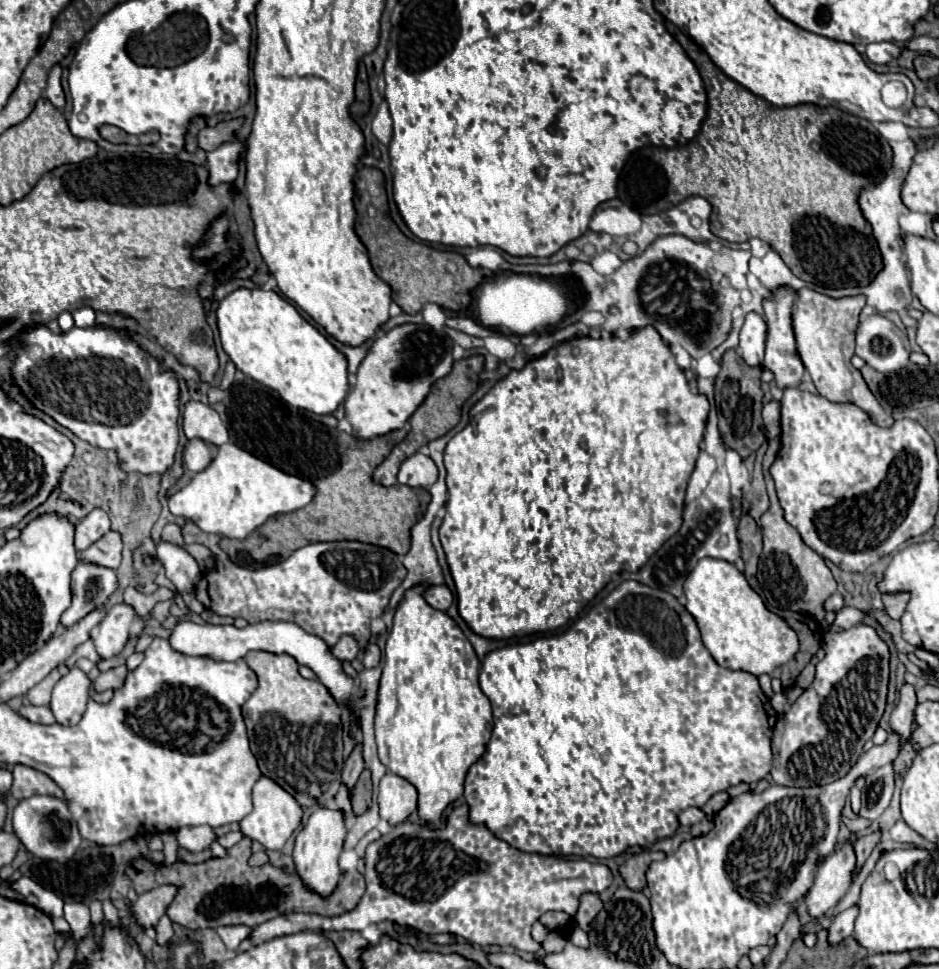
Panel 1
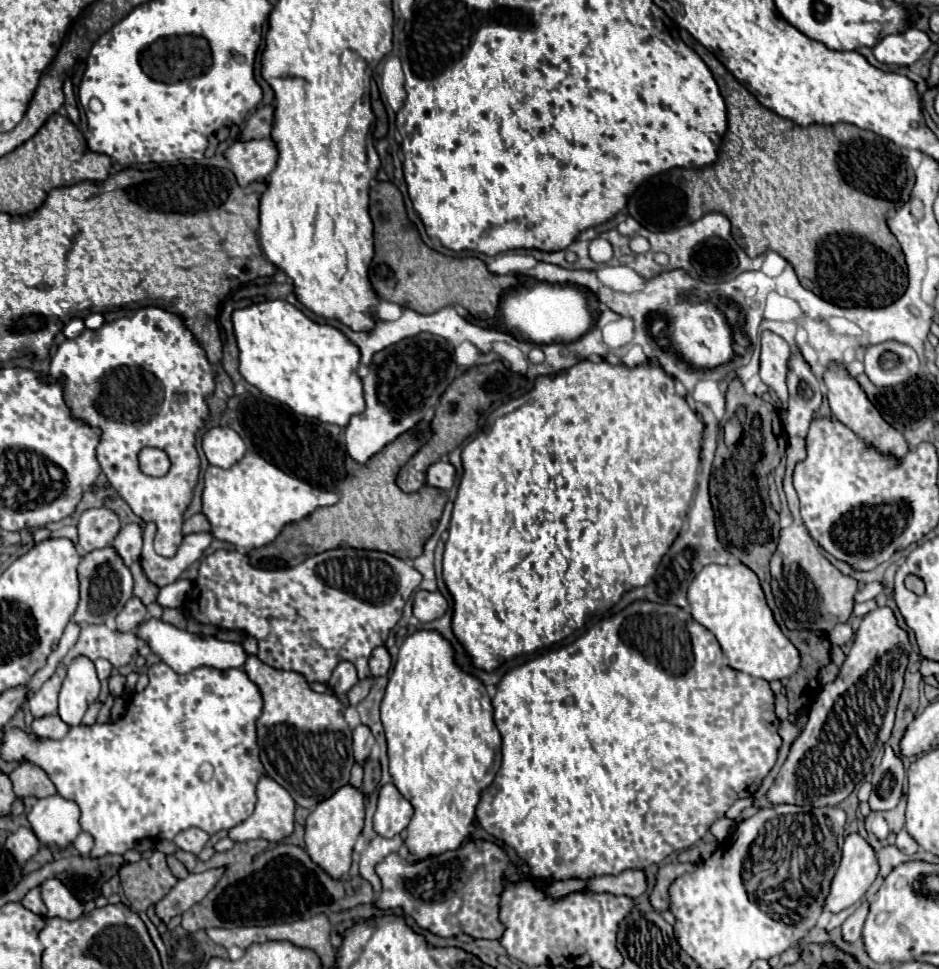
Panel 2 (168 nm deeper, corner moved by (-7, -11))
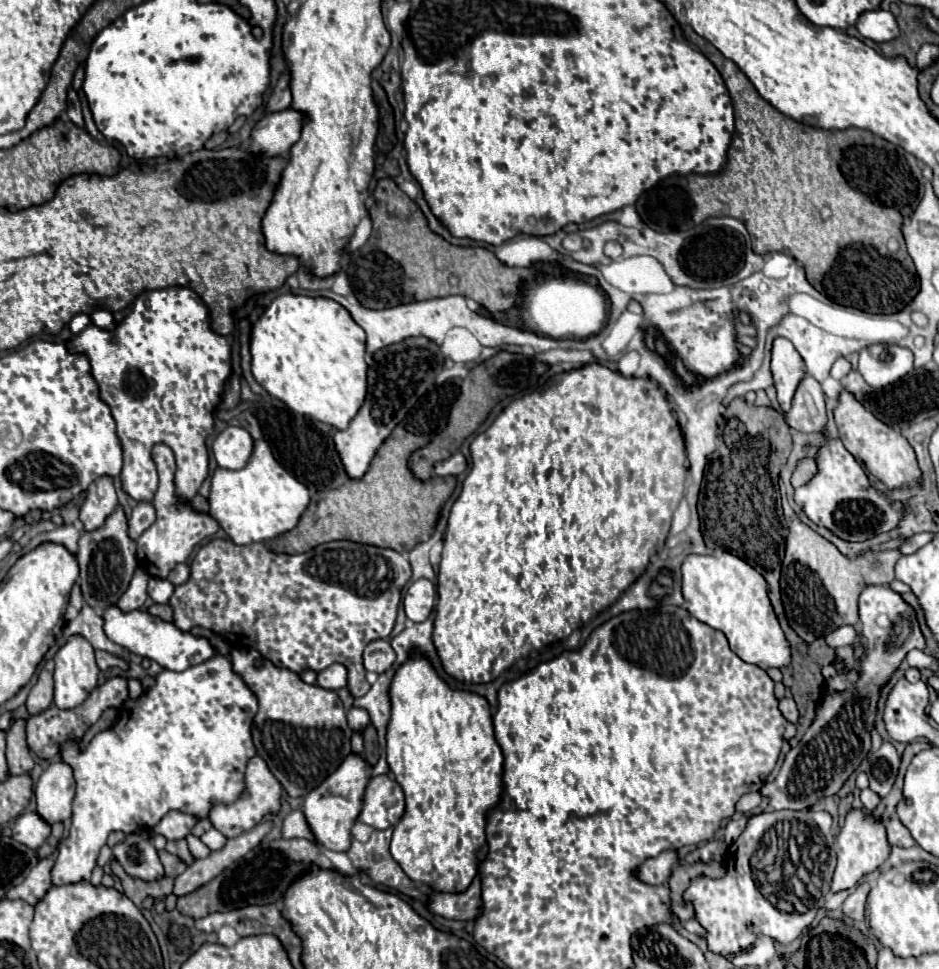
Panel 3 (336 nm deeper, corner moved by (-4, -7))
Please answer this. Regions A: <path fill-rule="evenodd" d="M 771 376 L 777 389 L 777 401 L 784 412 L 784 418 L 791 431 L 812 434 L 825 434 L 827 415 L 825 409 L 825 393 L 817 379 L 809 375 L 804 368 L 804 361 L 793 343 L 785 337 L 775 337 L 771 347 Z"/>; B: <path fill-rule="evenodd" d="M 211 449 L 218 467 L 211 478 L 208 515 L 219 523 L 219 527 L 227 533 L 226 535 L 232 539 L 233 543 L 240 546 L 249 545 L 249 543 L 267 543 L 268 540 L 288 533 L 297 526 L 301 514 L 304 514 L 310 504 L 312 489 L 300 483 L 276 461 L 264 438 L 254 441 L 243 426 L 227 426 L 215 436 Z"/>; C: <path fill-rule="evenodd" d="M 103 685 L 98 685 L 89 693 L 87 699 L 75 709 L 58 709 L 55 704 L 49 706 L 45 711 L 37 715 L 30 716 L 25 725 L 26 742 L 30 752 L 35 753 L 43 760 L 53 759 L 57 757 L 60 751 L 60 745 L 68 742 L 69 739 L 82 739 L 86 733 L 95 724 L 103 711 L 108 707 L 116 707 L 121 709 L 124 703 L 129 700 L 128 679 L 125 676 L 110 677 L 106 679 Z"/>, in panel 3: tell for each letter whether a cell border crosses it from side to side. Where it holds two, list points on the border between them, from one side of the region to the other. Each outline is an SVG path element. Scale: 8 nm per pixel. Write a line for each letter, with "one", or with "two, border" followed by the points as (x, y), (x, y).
A: two, border (806, 372), (798, 382), (788, 410), (784, 412)
B: two, border (254, 441), (250, 456), (242, 467), (238, 469), (218, 467)
C: one

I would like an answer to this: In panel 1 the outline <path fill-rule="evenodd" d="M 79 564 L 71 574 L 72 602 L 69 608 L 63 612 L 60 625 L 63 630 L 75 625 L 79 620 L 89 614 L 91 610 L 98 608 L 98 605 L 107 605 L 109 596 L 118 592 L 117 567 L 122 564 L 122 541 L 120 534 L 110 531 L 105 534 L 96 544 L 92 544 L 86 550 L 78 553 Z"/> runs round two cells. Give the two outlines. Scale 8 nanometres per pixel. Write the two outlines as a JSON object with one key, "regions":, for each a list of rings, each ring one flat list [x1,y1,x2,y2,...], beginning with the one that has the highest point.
{"regions":[[[115,531,107,532,96,544,78,553,78,559,81,563,95,564,97,567,116,571,123,561,120,534]],[[79,561,71,574,70,587,72,602,60,619,63,630,75,625,98,605,109,604,109,596,118,592,116,571]]]}

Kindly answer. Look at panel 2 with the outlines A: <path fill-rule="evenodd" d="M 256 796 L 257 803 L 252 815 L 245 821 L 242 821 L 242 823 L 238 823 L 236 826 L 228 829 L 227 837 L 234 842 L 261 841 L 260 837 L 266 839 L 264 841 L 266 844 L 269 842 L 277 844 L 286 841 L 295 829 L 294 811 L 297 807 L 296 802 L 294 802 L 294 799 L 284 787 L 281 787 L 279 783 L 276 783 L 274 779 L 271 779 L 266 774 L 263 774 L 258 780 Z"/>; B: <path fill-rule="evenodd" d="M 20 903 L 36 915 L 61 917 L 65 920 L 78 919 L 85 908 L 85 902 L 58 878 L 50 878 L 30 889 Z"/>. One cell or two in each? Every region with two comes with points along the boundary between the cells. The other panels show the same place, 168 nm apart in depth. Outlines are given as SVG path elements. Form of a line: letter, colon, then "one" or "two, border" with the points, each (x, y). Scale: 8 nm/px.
A: one
B: two, border (41, 885), (40, 894), (47, 908), (47, 915)

